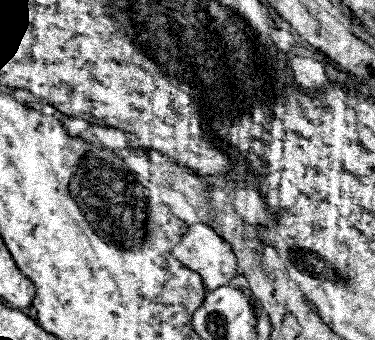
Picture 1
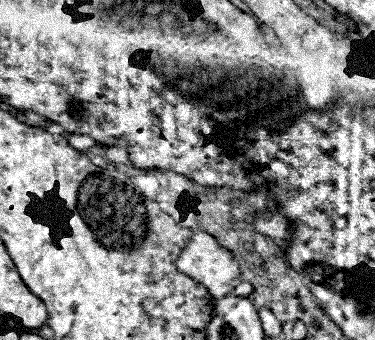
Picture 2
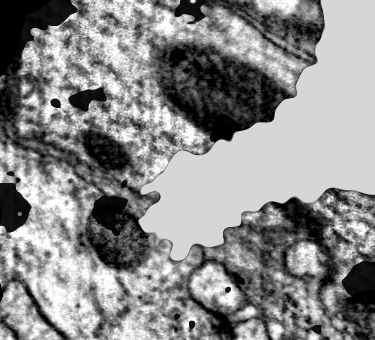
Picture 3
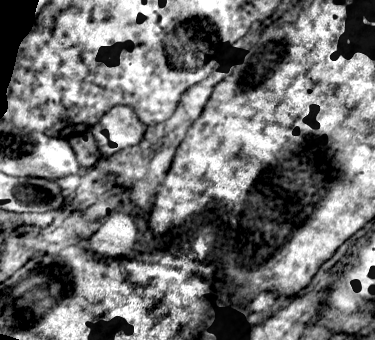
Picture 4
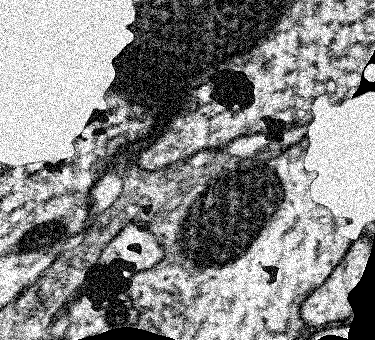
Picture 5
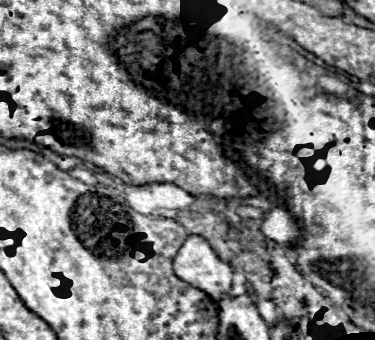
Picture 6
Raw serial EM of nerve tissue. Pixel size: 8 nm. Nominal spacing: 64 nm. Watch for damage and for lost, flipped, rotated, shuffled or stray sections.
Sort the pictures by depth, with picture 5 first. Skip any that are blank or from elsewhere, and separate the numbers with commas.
5, 1, 2, 6, 3, 4

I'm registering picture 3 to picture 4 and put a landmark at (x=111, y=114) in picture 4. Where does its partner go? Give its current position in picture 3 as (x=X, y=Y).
(x=198, y=295)

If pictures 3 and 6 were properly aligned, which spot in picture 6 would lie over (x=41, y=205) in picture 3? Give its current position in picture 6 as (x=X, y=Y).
(x=20, y=197)

